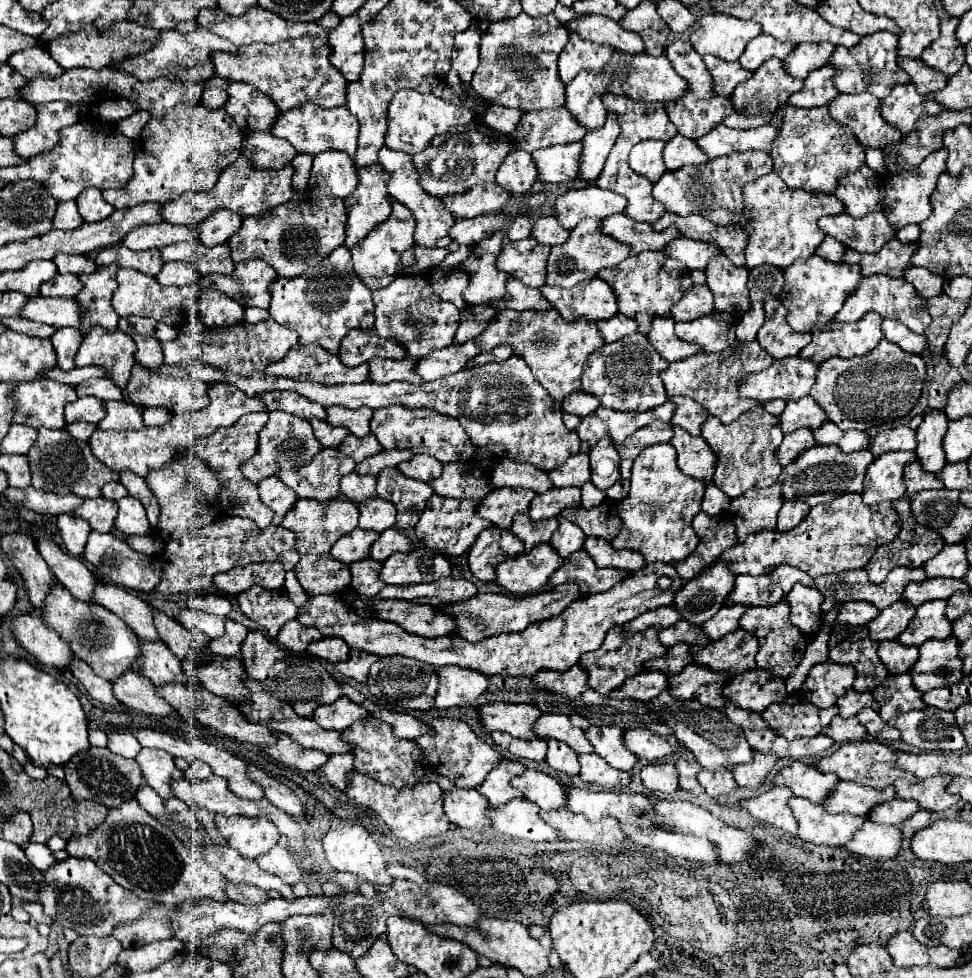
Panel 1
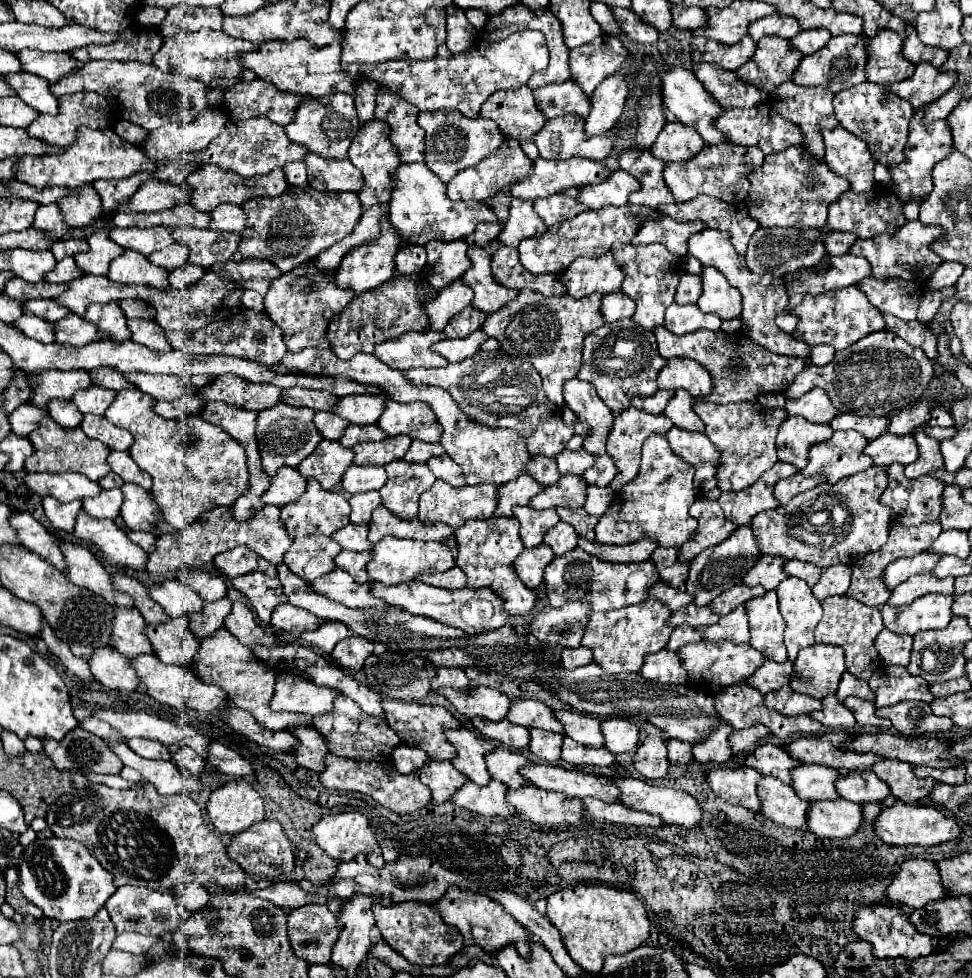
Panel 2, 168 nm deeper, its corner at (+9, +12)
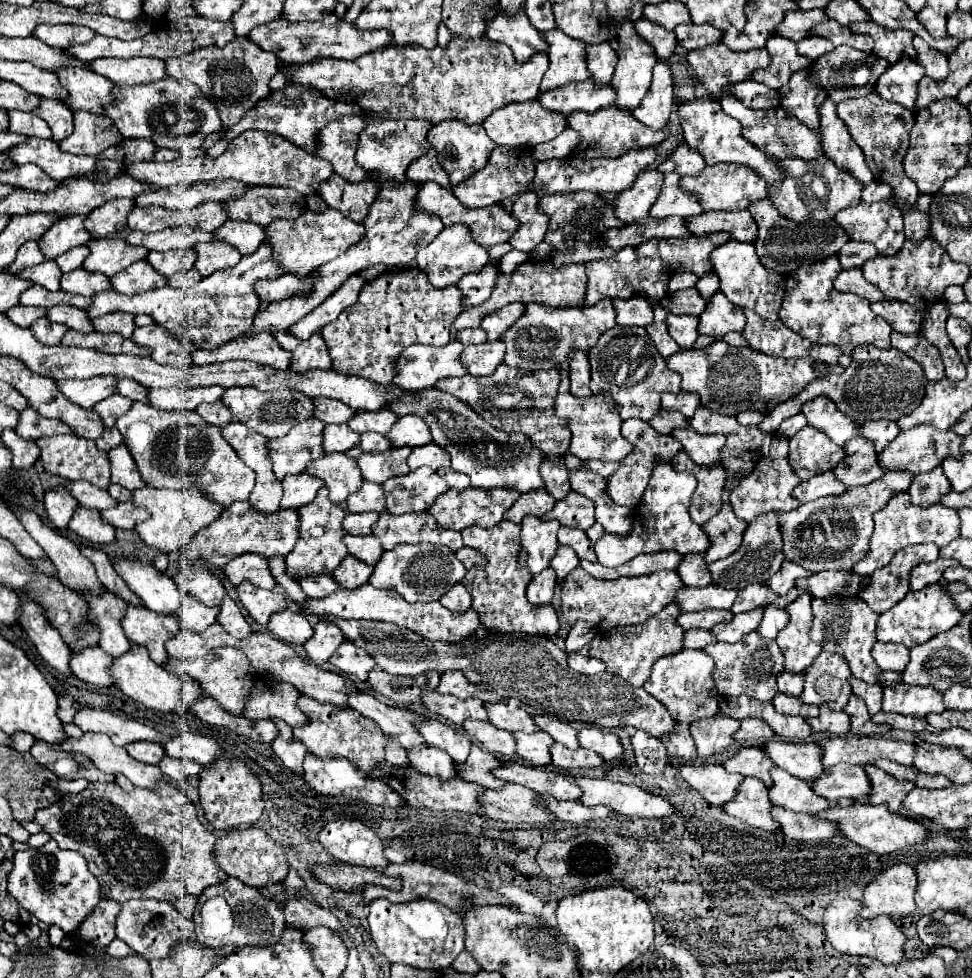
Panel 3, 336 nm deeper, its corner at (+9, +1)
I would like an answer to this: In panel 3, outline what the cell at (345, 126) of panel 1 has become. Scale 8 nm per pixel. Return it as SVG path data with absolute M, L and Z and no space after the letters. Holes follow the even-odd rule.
M360 115L340 117L328 123L316 135L314 155L332 163L334 173L340 177L358 183L368 179L368 173L356 165L354 153L358 145L358 133L366 127L366 121Z

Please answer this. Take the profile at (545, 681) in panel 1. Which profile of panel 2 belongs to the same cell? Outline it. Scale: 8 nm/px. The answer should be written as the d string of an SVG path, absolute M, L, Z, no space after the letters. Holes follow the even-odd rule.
M586 646L562 650L562 664L564 664L566 670L574 670L578 666L586 666L586 664L592 664L592 662L594 662L592 650L588 650Z

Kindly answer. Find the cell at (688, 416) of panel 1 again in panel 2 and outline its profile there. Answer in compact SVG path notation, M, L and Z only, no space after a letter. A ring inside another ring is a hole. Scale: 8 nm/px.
M676 390L674 398L666 406L664 414L674 422L674 426L680 426L682 430L704 432L704 422L692 410L692 402L694 402L694 398L686 390Z

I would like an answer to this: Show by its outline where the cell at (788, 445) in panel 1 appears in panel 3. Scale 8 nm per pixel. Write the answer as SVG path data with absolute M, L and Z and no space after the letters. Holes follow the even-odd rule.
M806 425L790 439L788 459L802 481L808 481L816 473L834 469L842 457L844 449L832 443L832 439L816 427Z

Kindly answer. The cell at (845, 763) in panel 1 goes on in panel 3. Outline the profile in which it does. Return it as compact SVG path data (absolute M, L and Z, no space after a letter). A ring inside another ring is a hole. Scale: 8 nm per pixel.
M770 741L764 747L764 753L778 765L780 769L800 777L808 783L816 781L826 773L820 757L820 747L816 743L786 743L786 741Z

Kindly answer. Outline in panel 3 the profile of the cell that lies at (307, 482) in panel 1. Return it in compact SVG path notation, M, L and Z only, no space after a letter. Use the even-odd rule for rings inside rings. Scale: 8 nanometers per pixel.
M330 453L318 461L310 461L306 465L306 473L324 481L332 503L342 503L350 493L362 487L362 475L356 459L350 459L344 453Z

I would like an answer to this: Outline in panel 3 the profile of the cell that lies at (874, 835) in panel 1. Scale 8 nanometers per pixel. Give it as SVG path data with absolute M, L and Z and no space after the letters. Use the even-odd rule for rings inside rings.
M776 807L772 815L780 821L782 833L796 841L828 841L838 835L836 821L828 821L818 815L792 813L780 807Z

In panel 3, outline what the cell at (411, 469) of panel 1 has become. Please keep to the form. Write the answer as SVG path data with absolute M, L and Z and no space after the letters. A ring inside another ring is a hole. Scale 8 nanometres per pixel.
M428 443L420 449L412 449L410 457L408 457L408 467L410 469L418 469L418 467L430 467L430 469L440 469L440 467L450 467L450 457L448 453L438 447L436 443Z

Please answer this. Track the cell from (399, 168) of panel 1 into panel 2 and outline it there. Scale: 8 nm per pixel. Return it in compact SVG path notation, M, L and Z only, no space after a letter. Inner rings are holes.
M402 164L396 170L396 188L392 192L390 220L402 232L402 240L416 246L426 246L430 240L466 238L480 222L498 222L494 210L484 202L452 202L446 194L446 184L436 178L426 164Z

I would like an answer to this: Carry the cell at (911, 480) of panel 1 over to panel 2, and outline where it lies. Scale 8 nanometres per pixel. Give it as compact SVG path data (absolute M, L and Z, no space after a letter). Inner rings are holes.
M898 463L892 464L887 471L888 488L880 496L880 504L890 508L890 524L904 524L904 526L918 526L922 522L938 522L942 514L942 492L944 484L932 476L918 478L916 482L908 482L904 478L904 466Z

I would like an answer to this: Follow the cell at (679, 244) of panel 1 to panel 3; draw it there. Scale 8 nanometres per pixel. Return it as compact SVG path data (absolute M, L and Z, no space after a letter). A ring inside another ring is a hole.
M736 239L726 241L724 245L720 245L712 251L712 267L720 279L720 291L734 305L738 305L746 315L746 327L742 331L742 337L748 341L750 349L768 353L770 357L784 357L784 359L816 357L830 365L838 363L838 357L842 355L842 351L836 345L810 343L808 339L804 339L798 333L784 327L784 323L778 317L778 309L784 301L784 277L762 267L752 243L740 243Z

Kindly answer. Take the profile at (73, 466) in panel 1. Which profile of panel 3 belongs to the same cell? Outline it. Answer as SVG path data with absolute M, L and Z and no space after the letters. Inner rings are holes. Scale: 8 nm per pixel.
M66 433L66 435L54 435L54 437L44 437L44 439L38 439L36 445L40 447L40 461L42 461L42 467L44 471L52 473L52 475L58 475L66 481L78 481L78 479L84 479L100 489L108 489L110 485L110 465L108 465L108 453L100 451L94 441L90 439L80 439L72 433Z

